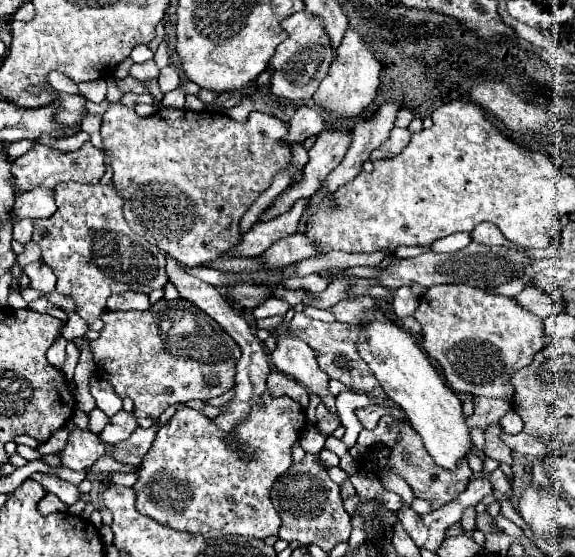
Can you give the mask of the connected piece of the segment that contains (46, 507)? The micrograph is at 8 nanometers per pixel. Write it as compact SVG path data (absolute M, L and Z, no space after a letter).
M48 493L42 501L40 501L40 513L52 513L52 511L68 511L68 505L62 505L62 501L56 497L56 495L52 495L52 493Z

